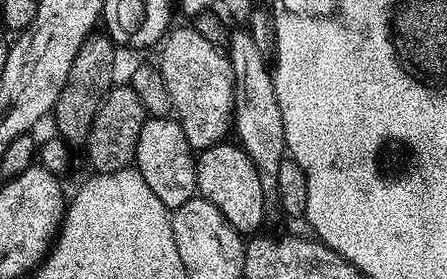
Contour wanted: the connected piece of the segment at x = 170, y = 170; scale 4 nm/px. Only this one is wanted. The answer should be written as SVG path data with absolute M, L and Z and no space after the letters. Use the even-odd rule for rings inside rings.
M146 116L139 131L135 168L147 179L147 187L159 195L159 199L170 211L187 203L197 193L197 157L183 135L183 127L172 116Z

